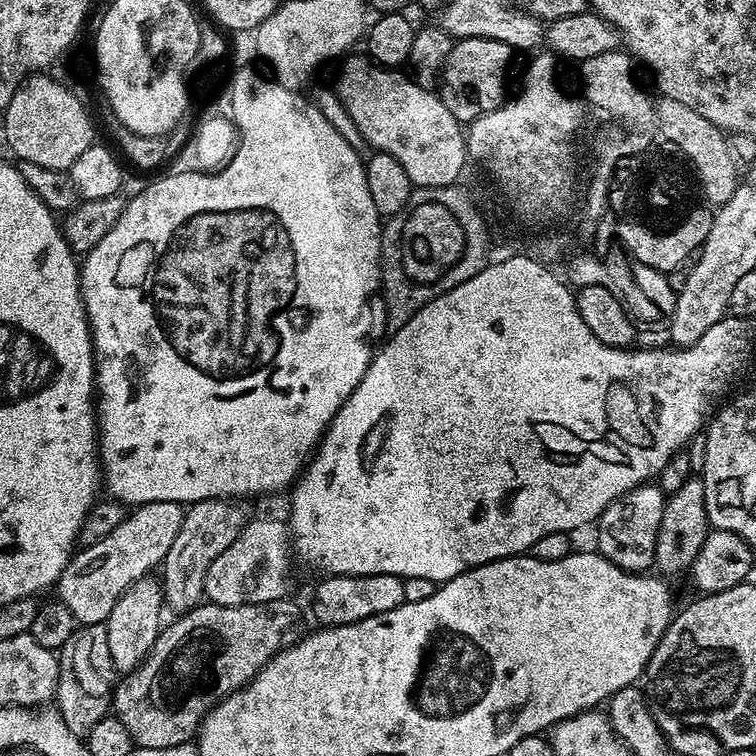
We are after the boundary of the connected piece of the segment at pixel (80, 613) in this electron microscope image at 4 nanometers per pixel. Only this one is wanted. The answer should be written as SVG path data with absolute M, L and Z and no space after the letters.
M178 502L135 505L106 538L81 547L73 555L56 581L54 592L60 595L65 610L77 620L77 625L104 624L110 610L114 610L114 602L122 598L126 589L163 565L170 546L174 546L174 538L178 538L185 511L185 505Z

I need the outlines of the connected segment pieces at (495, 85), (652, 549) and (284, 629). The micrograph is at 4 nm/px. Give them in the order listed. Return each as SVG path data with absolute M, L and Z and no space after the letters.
M490 38L456 40L438 84L438 95L446 110L450 110L456 120L471 122L478 119L483 112L489 112L503 104L506 99L504 71L507 70L512 56L514 49L506 46L506 42L494 42Z
M649 482L638 485L634 490L610 502L610 506L606 506L606 510L594 525L595 551L622 570L647 573L656 563L658 526L662 526L665 499L666 493L663 487L659 483Z
M292 598L242 606L202 602L175 619L169 628L168 625L161 627L160 637L154 642L144 663L136 671L127 673L115 685L112 694L114 714L122 726L130 730L132 743L137 748L172 747L191 741L215 704L226 699L231 692L246 687L270 658L296 644L306 632L304 616Z

